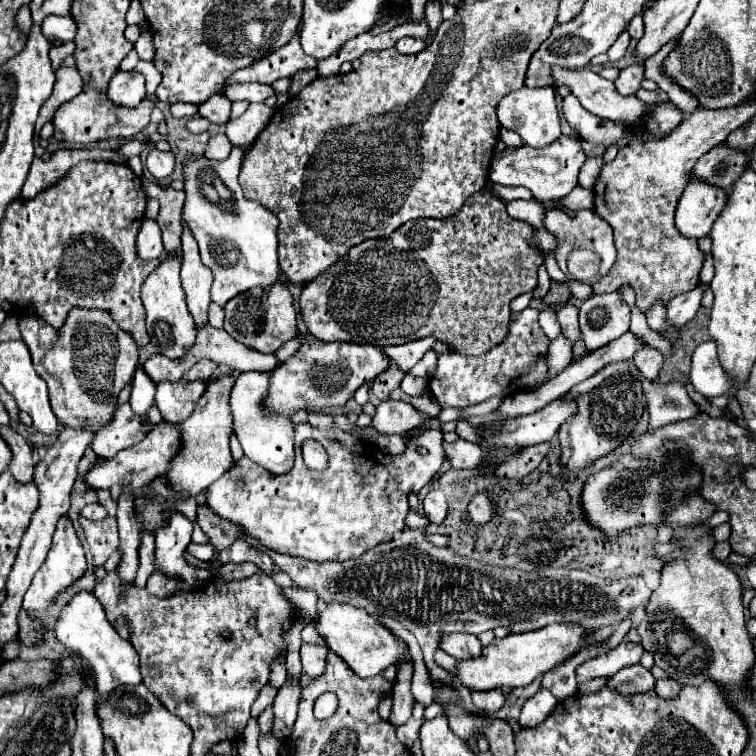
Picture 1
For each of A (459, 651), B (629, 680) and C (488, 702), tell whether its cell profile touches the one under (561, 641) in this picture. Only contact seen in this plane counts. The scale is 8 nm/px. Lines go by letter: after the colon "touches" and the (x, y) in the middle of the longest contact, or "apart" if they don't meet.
A: touches (473, 657)
B: apart
C: touches (489, 689)

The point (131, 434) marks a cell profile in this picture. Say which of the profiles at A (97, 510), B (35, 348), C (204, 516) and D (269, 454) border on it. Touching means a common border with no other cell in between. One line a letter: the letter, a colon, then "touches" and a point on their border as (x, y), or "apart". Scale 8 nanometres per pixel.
A: apart
B: touches (108, 422)
C: apart
D: apart

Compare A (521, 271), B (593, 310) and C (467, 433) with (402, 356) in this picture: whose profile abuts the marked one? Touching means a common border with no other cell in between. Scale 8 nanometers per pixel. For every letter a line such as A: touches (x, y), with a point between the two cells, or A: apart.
A: touches (411, 341)
B: apart
C: apart

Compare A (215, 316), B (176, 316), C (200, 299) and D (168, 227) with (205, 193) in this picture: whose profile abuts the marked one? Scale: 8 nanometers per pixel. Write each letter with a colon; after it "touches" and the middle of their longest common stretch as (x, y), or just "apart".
A: touches (217, 304)
B: apart
C: touches (201, 259)
D: touches (182, 206)

